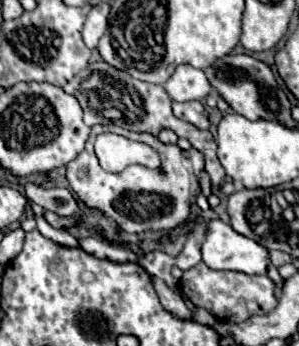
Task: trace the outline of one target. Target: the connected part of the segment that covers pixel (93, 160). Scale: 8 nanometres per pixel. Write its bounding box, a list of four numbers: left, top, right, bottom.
[67,124,205,234]

